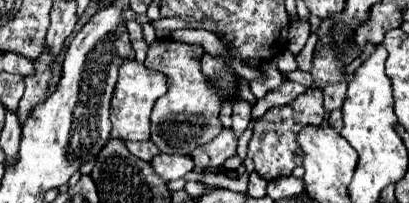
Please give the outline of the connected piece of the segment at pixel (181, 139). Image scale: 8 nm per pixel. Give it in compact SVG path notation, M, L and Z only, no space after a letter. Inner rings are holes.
M160 38L150 44L144 64L164 72L168 78L168 92L160 96L152 108L152 142L160 152L190 154L194 148L210 142L222 132L222 124L218 120L222 106L218 102L218 94L206 86L206 78L198 62L202 54L202 46L182 44L170 38Z

